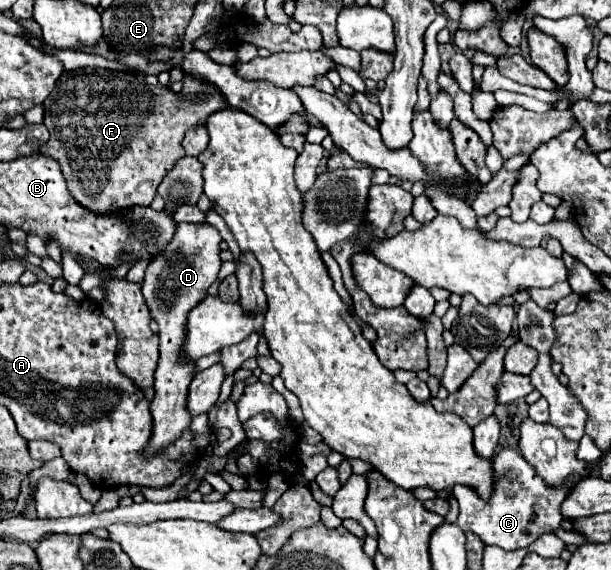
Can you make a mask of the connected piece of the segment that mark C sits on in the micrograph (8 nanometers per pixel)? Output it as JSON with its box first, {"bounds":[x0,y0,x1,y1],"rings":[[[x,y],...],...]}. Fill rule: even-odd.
{"bounds":[453,446,581,550],"rings":[[[505,446],[499,454],[493,456],[493,494],[489,500],[481,500],[481,496],[469,486],[455,486],[453,496],[459,502],[459,528],[463,532],[475,532],[485,544],[499,546],[503,550],[519,550],[527,548],[541,534],[553,532],[563,516],[559,512],[561,502],[573,490],[573,486],[581,478],[569,478],[565,486],[549,486],[543,478],[539,478],[537,470],[525,462],[517,448]]]}

